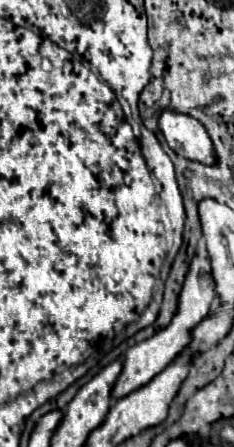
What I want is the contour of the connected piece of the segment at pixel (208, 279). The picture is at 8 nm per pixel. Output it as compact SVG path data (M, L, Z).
M194 256L192 260L192 266L190 266L190 272L186 276L186 282L184 282L184 288L180 292L180 300L178 300L178 312L176 316L172 318L170 326L166 326L164 330L160 330L158 334L154 334L152 338L128 348L126 356L124 356L124 362L122 362L122 372L120 376L116 378L114 386L112 386L112 398L122 398L138 388L142 388L144 384L148 384L156 374L160 374L178 354L184 352L184 348L190 344L190 334L192 334L192 328L208 316L212 304L214 304L214 298L216 298L216 292L214 292L214 280L212 280L212 274L210 274L210 260L208 258L200 258L200 256Z

